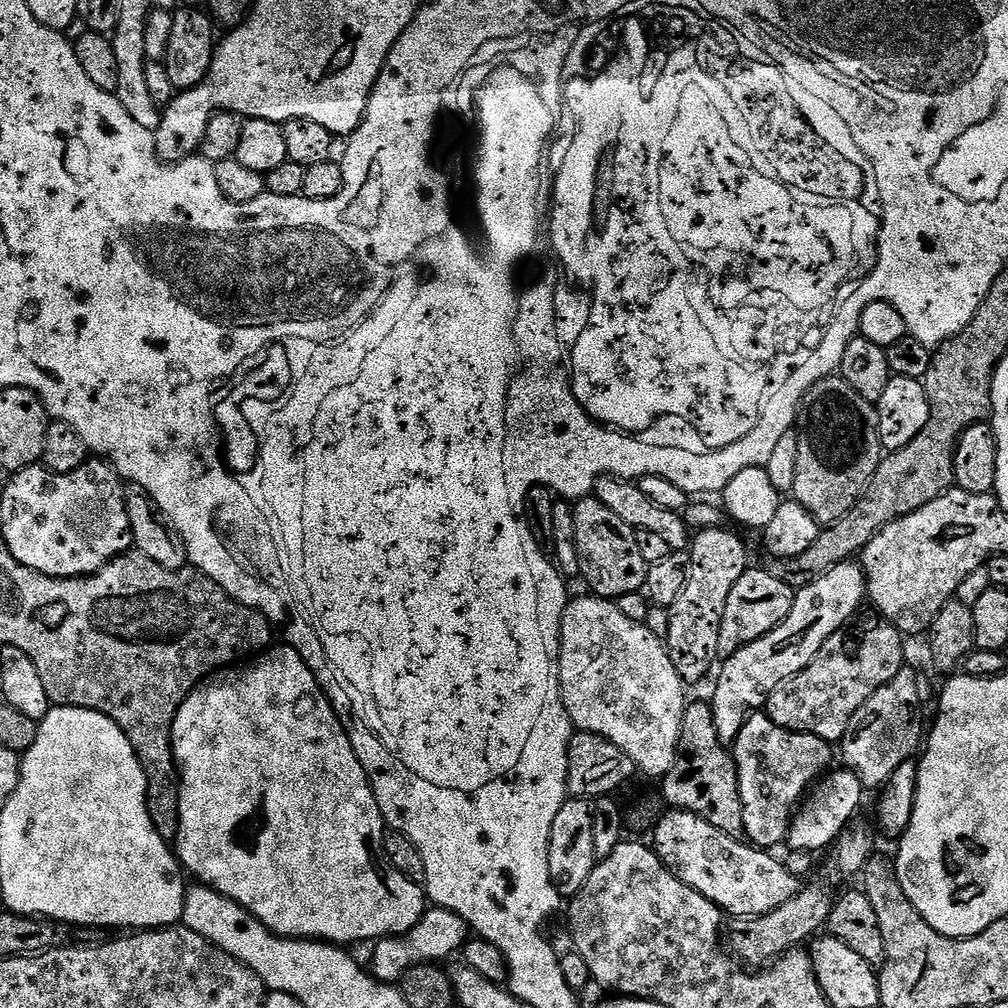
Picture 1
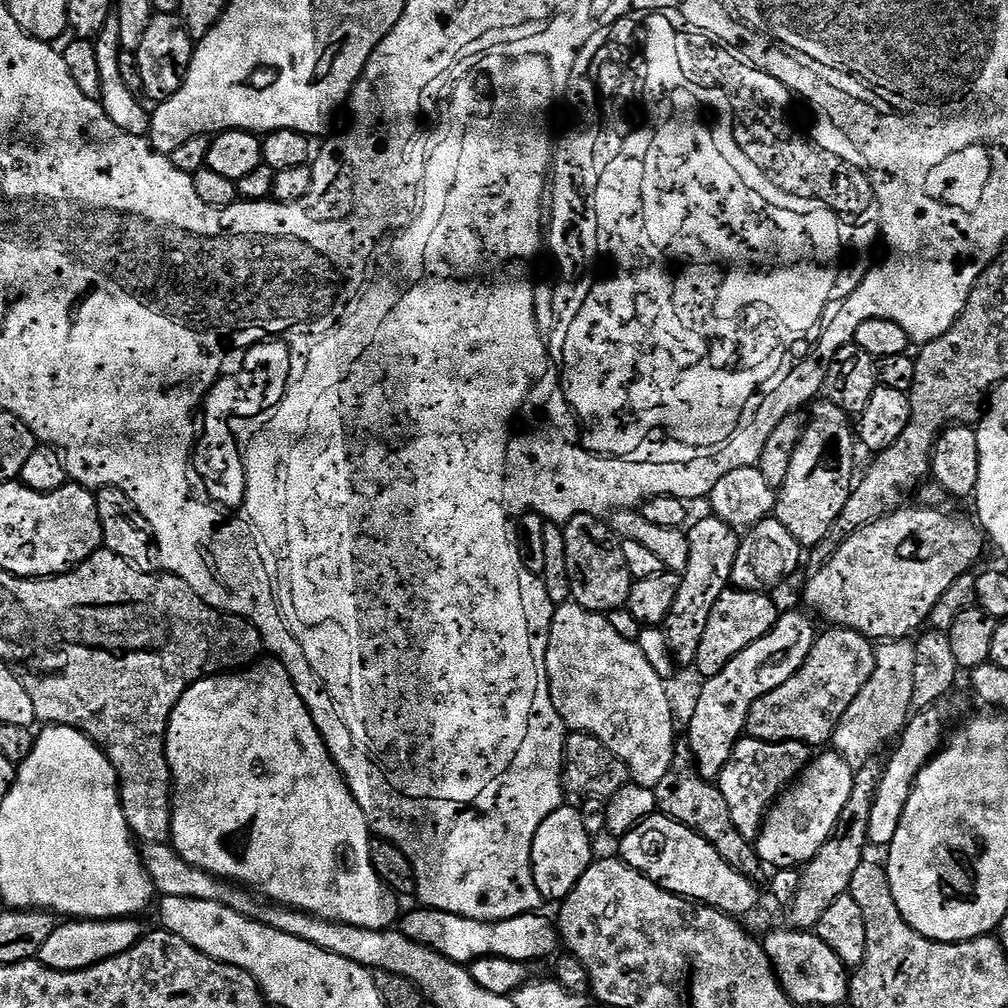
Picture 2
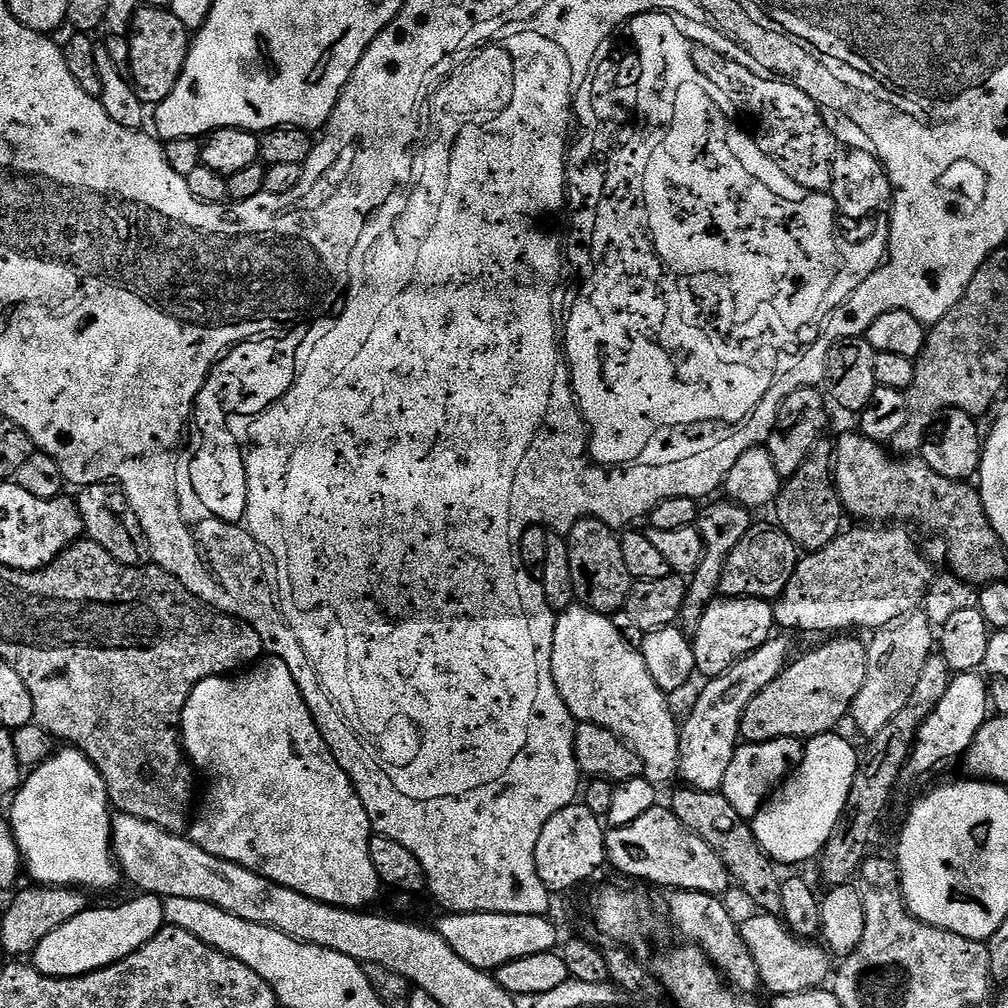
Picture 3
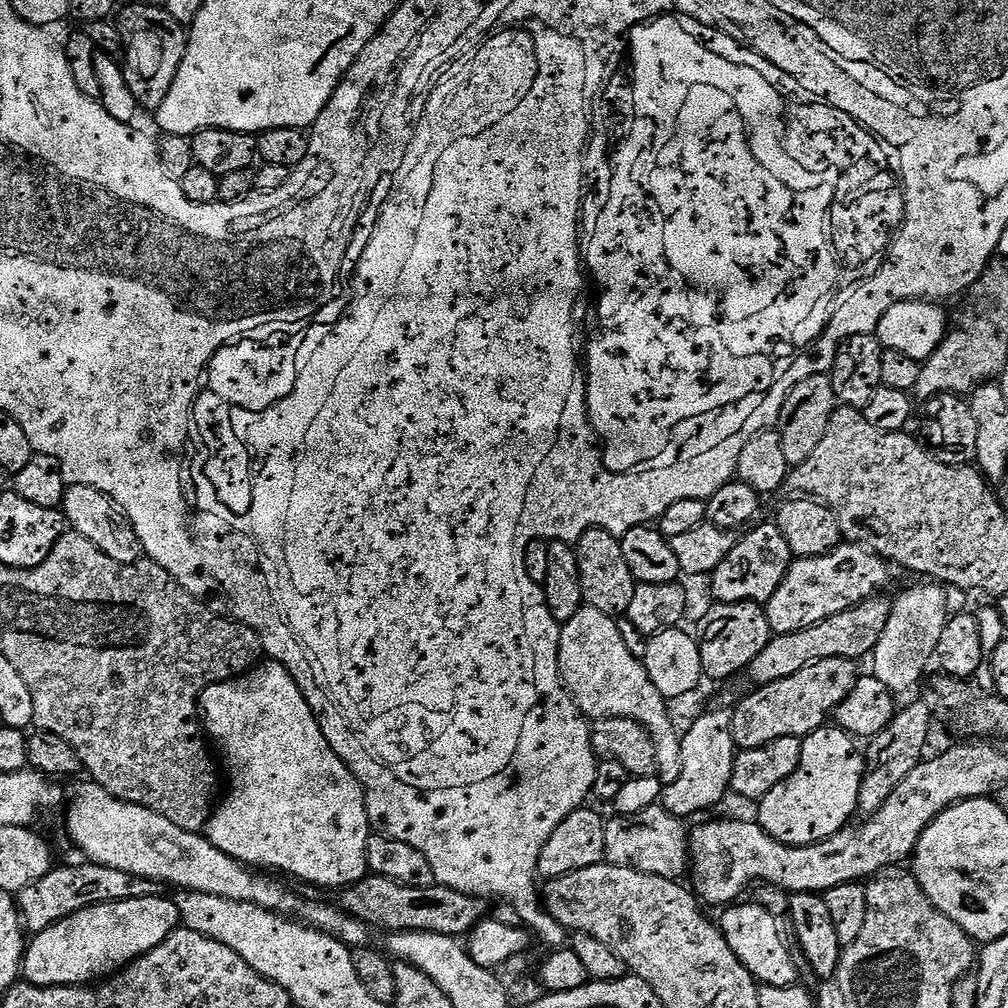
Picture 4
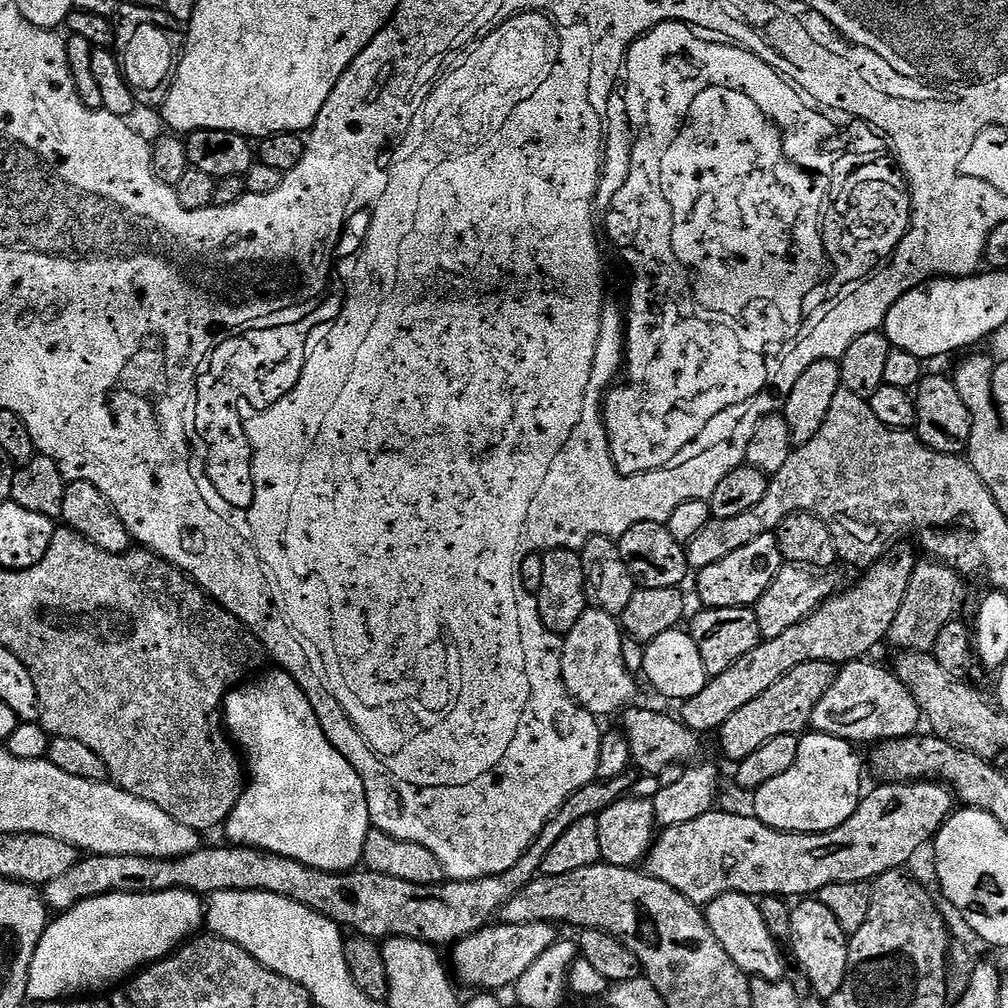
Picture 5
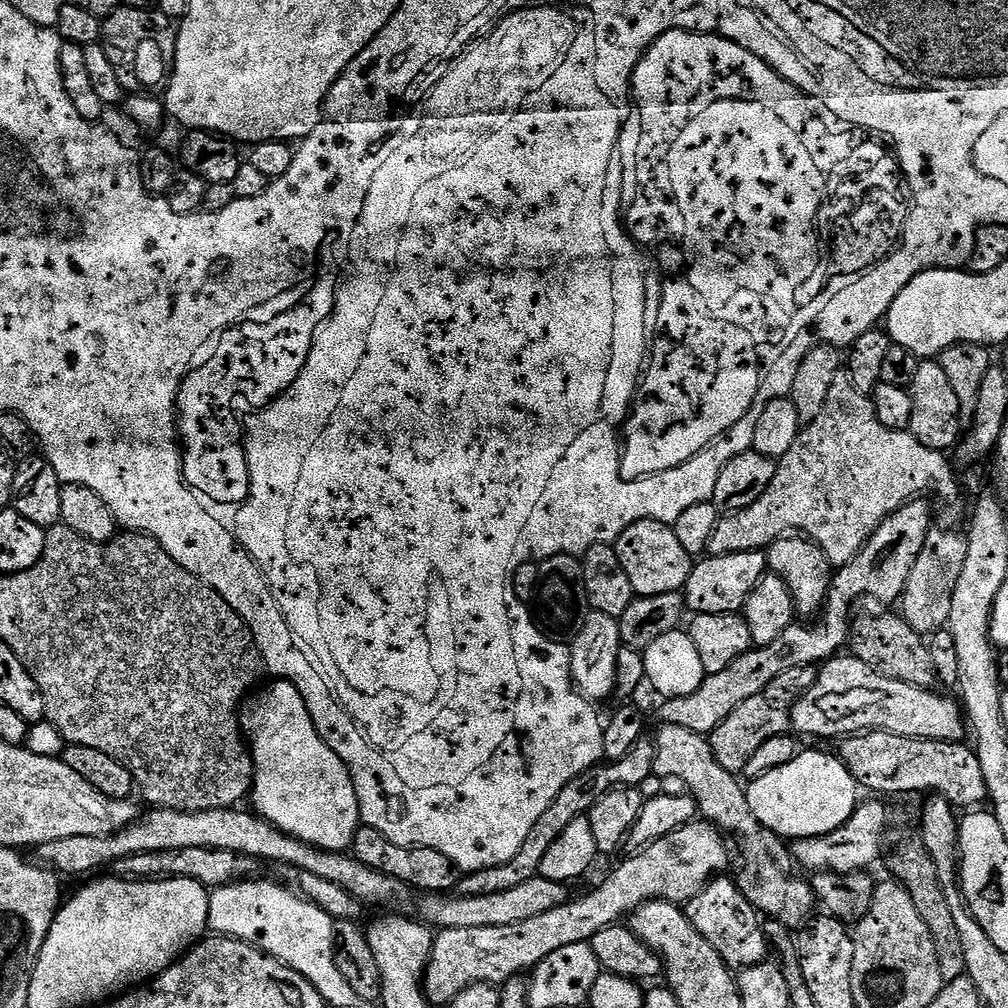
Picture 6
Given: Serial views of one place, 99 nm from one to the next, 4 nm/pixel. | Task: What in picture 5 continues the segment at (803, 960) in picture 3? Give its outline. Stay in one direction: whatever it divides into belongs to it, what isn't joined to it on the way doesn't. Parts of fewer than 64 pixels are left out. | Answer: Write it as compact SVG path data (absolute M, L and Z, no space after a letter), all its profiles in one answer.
M741 892L722 894L706 905L703 914L714 938L722 942L722 950L726 950L726 954L730 954L730 958L734 958L736 965L749 977L757 980L785 979L784 960L780 957L781 945L766 926L759 903L753 897Z

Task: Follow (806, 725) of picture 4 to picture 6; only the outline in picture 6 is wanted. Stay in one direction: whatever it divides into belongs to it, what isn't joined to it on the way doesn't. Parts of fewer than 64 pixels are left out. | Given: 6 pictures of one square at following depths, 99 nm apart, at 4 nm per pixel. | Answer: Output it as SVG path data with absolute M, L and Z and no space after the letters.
M811 664L794 666L794 670L785 670L783 674L778 674L778 678L774 678L774 682L770 682L770 686L766 686L766 690L754 694L751 698L746 698L746 702L742 702L742 706L737 706L733 712L722 721L722 726L718 726L713 730L708 736L708 741L714 750L714 758L718 758L718 762L722 765L722 770L730 770L733 774L743 774L746 770L746 764L750 761L750 758L757 753L757 749L765 745L770 738L783 736L791 729L792 708L796 705L796 699L806 690L810 690L810 686L816 680L816 673L817 669Z

